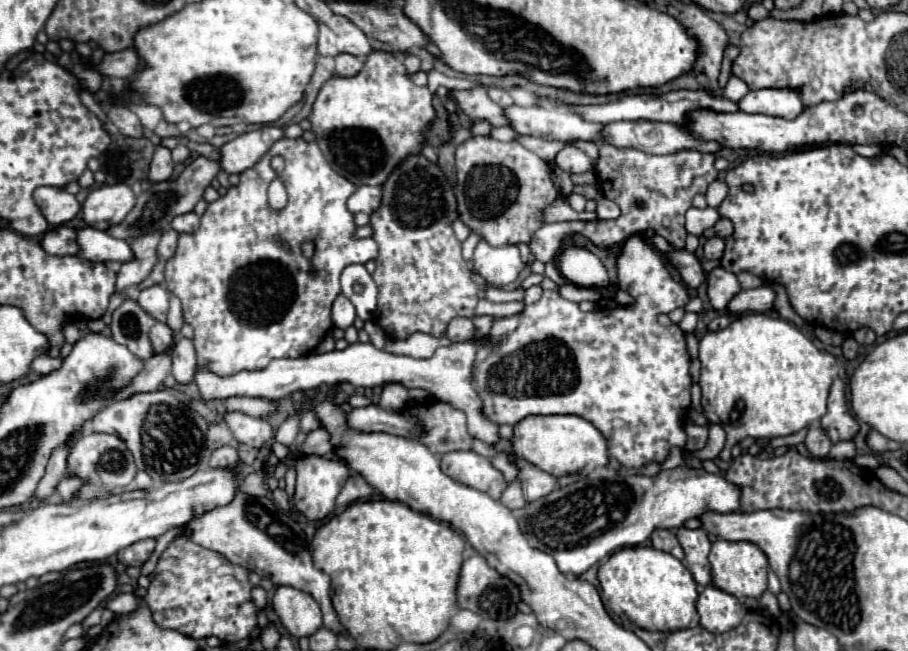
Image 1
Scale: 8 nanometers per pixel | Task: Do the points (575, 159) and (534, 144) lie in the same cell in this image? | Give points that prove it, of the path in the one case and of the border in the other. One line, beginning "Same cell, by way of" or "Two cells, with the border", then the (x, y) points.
Two cells, with the border (554, 166), (556, 156), (558, 155), (558, 152), (560, 152), (560, 150), (563, 150), (567, 145), (574, 145), (576, 147)

